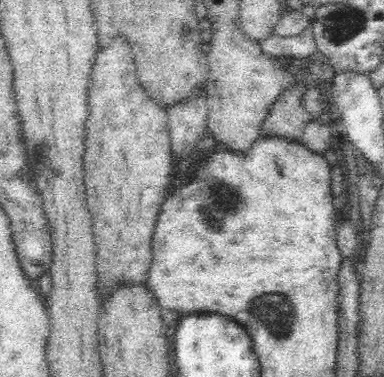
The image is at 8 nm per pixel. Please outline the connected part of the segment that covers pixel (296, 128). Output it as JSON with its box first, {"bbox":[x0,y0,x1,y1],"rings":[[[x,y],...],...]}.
{"bbox":[262,91,311,143],"rings":[[[292,91],[281,95],[263,122],[262,137],[291,143],[297,141],[311,118],[299,101],[300,98]]]}

